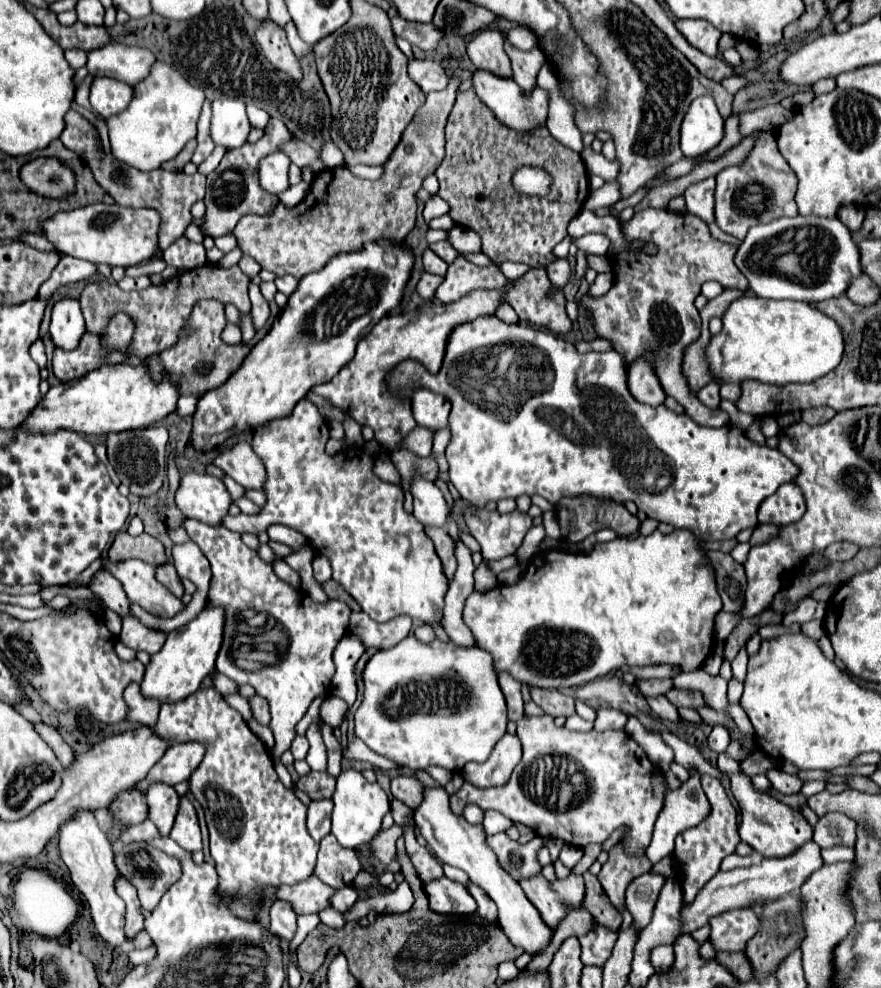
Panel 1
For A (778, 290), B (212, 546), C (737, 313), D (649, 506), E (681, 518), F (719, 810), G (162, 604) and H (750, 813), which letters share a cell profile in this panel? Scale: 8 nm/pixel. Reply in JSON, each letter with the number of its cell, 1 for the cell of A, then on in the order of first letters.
{"A":1,"B":2,"C":3,"D":4,"E":4,"F":5,"G":6,"H":7}

